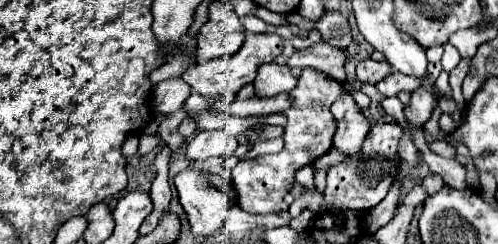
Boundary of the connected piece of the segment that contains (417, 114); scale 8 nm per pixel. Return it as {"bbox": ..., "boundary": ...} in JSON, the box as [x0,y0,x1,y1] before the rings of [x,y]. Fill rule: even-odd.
{"bbox":[404,87,436,125],"boundary":[[[420,87],[420,89],[416,89],[416,91],[412,93],[412,101],[410,101],[410,105],[404,109],[404,113],[406,113],[406,119],[408,119],[410,123],[422,125],[424,121],[430,119],[430,113],[432,113],[434,107],[436,107],[436,105],[434,105],[434,99],[432,99],[432,95],[428,93],[428,89]]]}

